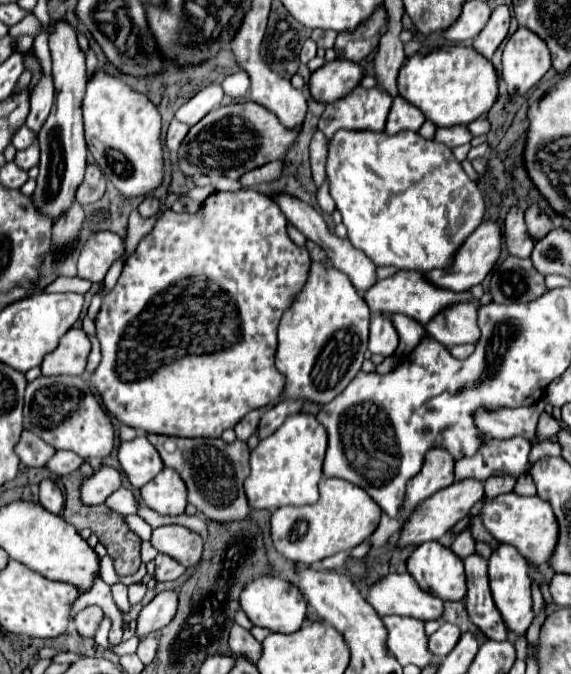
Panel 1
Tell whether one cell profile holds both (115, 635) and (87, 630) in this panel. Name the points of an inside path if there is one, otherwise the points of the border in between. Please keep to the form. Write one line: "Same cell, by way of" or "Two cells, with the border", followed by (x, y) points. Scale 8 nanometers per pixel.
Two cells, with the border (73, 623), (75, 616), (87, 606), (100, 606), (103, 609), (104, 615)

